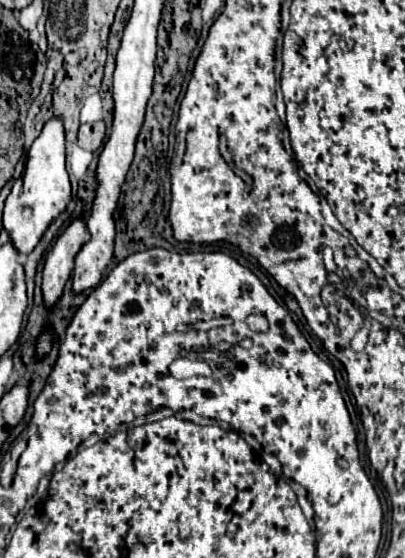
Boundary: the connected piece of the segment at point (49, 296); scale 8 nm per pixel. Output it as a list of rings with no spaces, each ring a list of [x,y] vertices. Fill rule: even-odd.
[[[75,219],[71,225],[57,237],[55,245],[45,257],[45,269],[43,269],[43,301],[45,305],[53,305],[71,277],[73,271],[73,259],[79,253],[79,249],[87,243],[89,231],[85,219]]]

